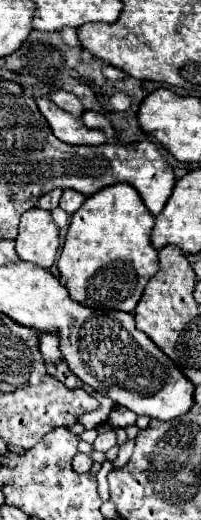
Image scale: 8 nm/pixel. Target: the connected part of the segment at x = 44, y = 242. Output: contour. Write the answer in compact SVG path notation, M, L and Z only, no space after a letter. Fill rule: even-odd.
M32 208L22 214L16 238L16 252L20 260L50 270L56 260L58 246L58 226L48 210Z

